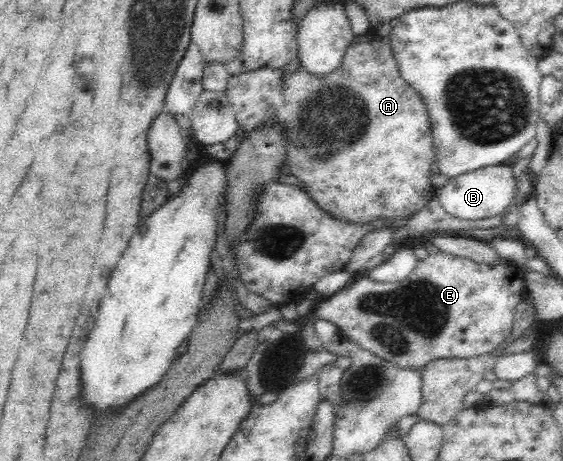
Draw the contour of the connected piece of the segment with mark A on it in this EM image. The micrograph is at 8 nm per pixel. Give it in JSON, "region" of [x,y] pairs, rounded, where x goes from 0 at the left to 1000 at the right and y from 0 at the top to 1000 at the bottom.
{"region":[[[666,67],[629,80],[604,148],[579,165],[556,165],[528,148],[499,178],[499,152],[464,148],[407,163],[401,208],[419,245],[423,271],[440,291],[485,256],[504,275],[510,328],[504,354],[535,390],[536,410],[577,458],[627,484],[663,475],[730,473],[774,423],[766,399],[766,356],[774,349],[766,262],[744,202],[714,167],[694,89]]]}

